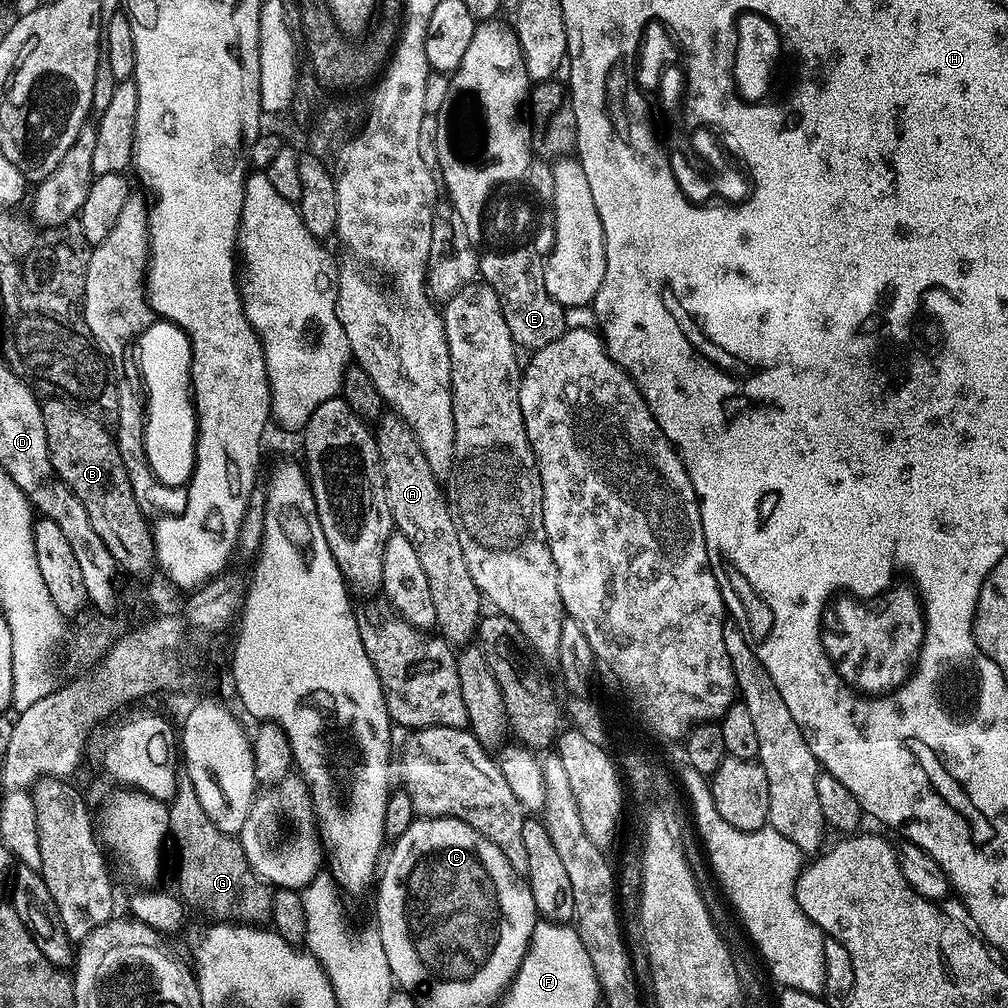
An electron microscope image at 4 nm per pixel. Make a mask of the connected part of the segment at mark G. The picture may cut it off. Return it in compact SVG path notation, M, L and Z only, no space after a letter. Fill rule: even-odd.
M187 774L176 777L176 793L168 805L168 834L171 843L180 847L179 895L189 905L197 904L209 912L209 917L226 922L243 922L260 926L272 915L273 889L256 876L247 861L246 851L233 833L218 830L202 810L194 782Z

